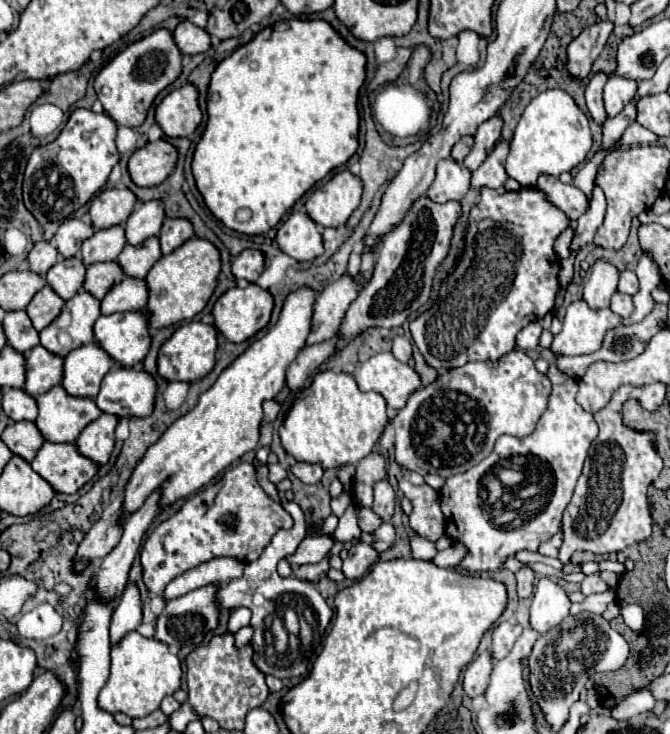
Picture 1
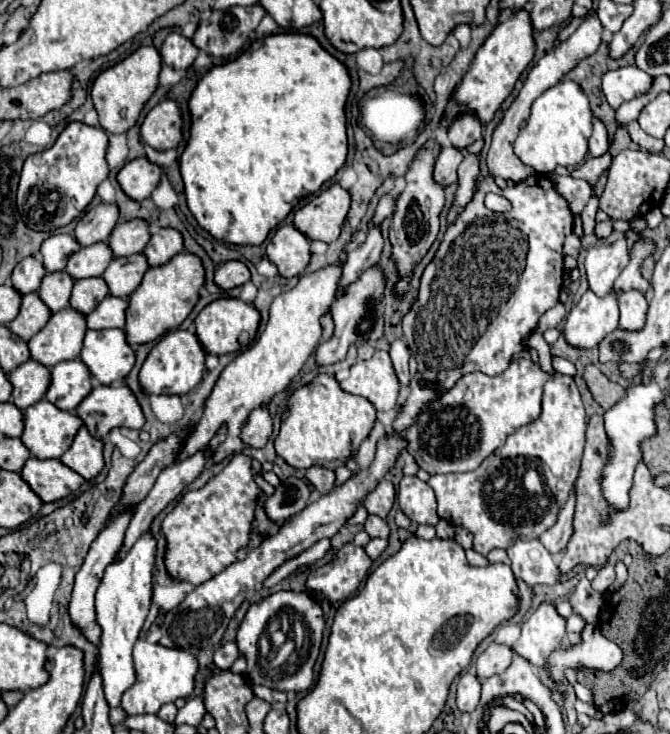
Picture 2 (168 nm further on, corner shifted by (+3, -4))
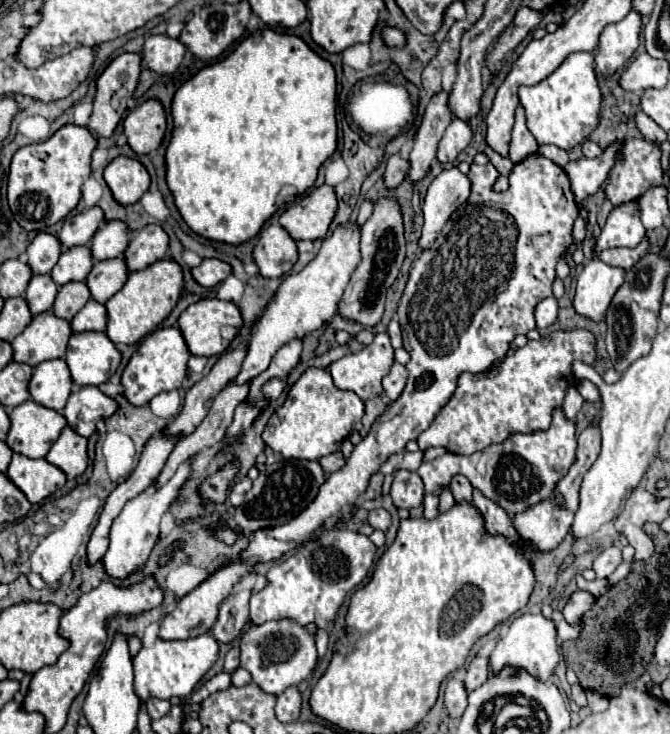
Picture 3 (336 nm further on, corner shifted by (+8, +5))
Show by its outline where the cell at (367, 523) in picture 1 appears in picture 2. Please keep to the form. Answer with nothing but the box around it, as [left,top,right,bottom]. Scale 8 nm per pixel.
[364,515,390,539]

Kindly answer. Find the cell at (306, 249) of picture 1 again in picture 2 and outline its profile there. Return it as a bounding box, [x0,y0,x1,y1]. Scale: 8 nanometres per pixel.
[266,225,310,277]

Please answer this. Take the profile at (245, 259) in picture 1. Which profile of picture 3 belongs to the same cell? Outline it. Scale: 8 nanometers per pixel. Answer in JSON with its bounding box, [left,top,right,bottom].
[191,258,233,288]

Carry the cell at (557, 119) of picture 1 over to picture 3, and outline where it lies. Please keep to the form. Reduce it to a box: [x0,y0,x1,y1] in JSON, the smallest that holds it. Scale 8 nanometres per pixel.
[519,54,601,150]

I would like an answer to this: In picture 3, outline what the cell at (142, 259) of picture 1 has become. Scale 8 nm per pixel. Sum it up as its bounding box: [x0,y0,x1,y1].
[85,256,129,304]

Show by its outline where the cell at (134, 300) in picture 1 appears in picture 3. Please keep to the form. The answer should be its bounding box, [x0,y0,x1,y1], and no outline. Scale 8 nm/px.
[71,300,107,332]

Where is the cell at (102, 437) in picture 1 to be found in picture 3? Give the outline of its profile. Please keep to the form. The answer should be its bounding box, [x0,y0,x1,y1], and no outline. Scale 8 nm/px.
[45,426,89,478]

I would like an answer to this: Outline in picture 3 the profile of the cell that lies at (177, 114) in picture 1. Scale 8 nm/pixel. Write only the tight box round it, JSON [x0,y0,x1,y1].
[123,100,167,154]

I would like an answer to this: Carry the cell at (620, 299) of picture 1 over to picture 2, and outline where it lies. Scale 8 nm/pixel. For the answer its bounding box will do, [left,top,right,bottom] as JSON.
[618,291,646,331]

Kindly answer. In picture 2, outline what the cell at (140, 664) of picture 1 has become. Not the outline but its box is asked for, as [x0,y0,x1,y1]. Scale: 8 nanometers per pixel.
[122,639,198,715]

